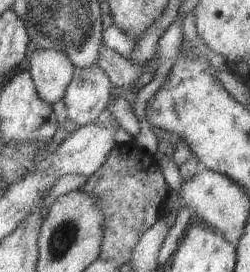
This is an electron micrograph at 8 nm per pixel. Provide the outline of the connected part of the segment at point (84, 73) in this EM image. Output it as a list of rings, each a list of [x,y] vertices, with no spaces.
[[[98,66],[75,68],[63,100],[68,112],[67,119],[78,129],[98,122],[106,115],[112,91],[113,85],[108,76]]]

